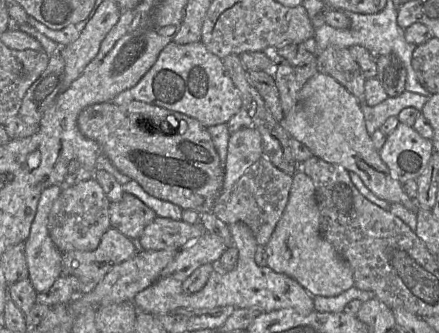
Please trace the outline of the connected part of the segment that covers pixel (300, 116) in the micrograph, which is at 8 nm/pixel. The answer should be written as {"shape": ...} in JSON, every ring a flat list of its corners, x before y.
{"shape":[[318,72,311,77,299,91,296,104,284,115,281,124,292,138,306,145,315,157,356,173,372,193,389,204,399,203,416,212,416,201,407,195,403,184,381,160,367,132,360,102,330,75]]}

